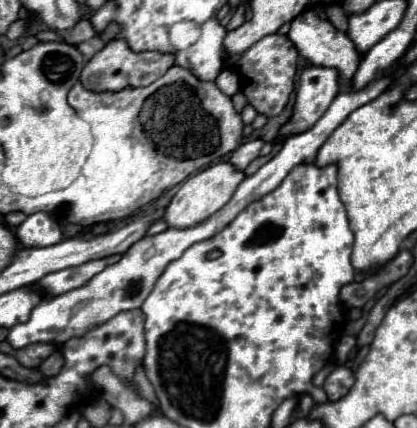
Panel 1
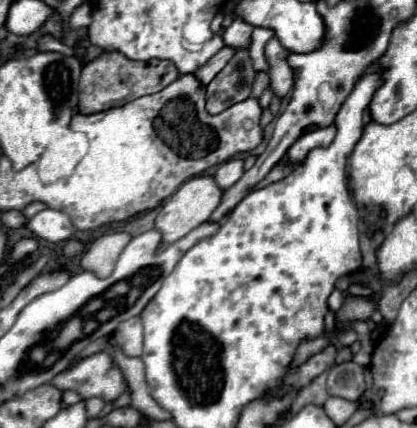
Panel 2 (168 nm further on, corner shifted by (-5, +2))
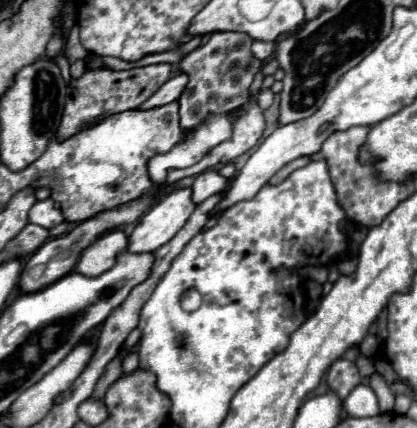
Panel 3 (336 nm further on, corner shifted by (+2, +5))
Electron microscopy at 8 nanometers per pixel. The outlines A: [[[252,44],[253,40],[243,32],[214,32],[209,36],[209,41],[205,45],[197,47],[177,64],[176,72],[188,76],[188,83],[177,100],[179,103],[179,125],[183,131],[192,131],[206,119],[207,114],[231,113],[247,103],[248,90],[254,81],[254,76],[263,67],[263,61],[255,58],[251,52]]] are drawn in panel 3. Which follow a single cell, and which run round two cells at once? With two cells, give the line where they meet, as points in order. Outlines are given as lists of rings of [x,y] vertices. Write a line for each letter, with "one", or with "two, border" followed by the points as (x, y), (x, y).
A: one

